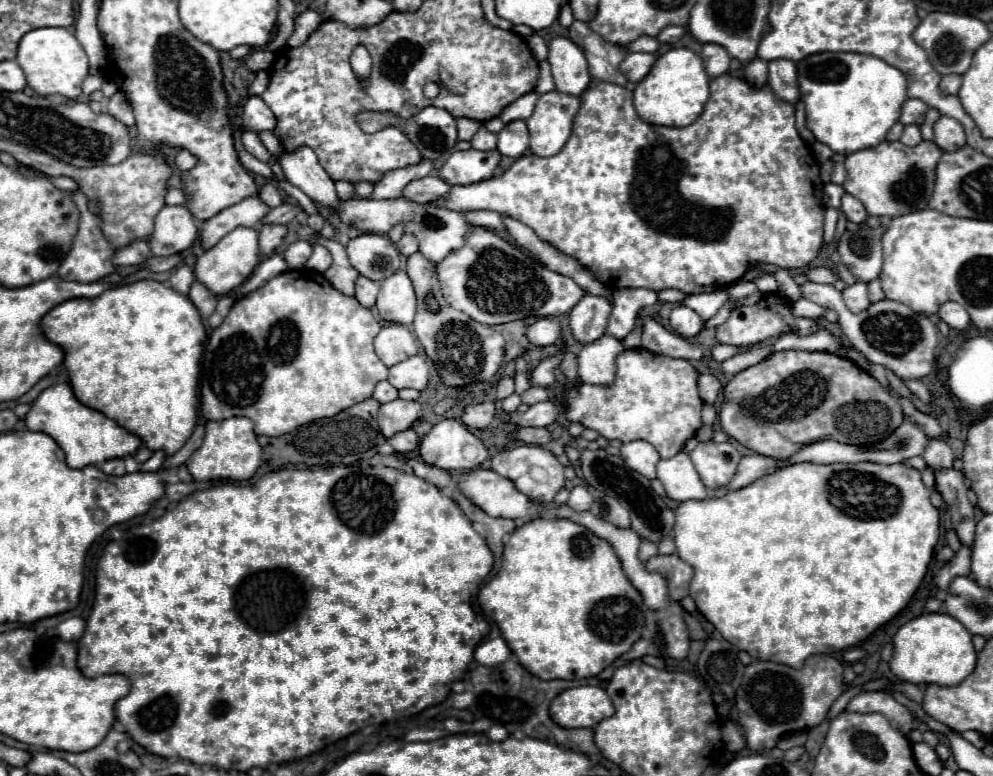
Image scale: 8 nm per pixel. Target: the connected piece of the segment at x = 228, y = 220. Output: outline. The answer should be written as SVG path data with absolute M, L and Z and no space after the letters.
M259 197L243 199L241 203L223 209L215 217L207 219L199 227L199 239L203 249L215 247L229 231L237 227L255 227L257 221L269 211L269 207Z

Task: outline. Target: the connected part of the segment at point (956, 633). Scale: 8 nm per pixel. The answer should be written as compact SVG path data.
M927 613L905 623L893 637L895 653L891 659L891 671L901 681L913 685L941 685L953 687L963 683L975 669L975 649L971 633L951 615Z

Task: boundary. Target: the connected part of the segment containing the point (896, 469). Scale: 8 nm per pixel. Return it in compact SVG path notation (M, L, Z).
M795 463L777 469L739 491L731 491L725 497L685 501L677 507L675 515L675 547L677 555L693 567L689 595L695 601L699 613L729 643L733 643L741 651L747 651L753 659L771 659L773 663L783 663L789 667L803 667L805 659L815 653L837 653L855 647L857 643L867 639L877 627L893 619L909 603L909 599L921 585L933 557L933 549L939 541L939 511L929 501L929 491L921 481L921 473L901 463L891 467L879 463Z

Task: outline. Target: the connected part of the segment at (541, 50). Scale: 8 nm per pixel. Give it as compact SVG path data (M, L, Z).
M533 33L527 39L527 43L529 43L529 47L531 47L531 51L533 51L533 55L535 55L537 61L545 61L547 59L547 45L545 45L545 41L537 33Z

